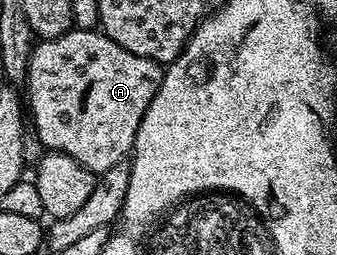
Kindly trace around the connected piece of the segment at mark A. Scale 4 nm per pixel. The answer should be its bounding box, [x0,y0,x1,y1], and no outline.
[27,29,162,173]

